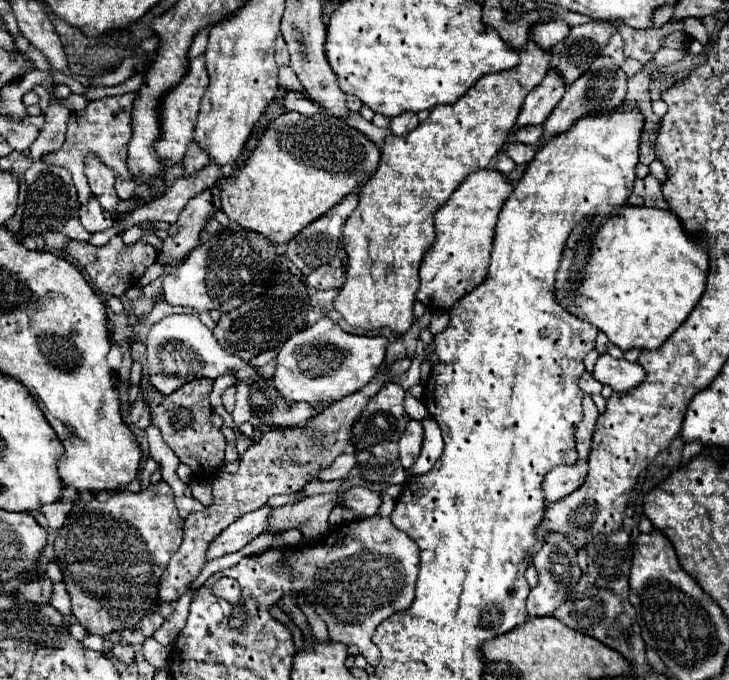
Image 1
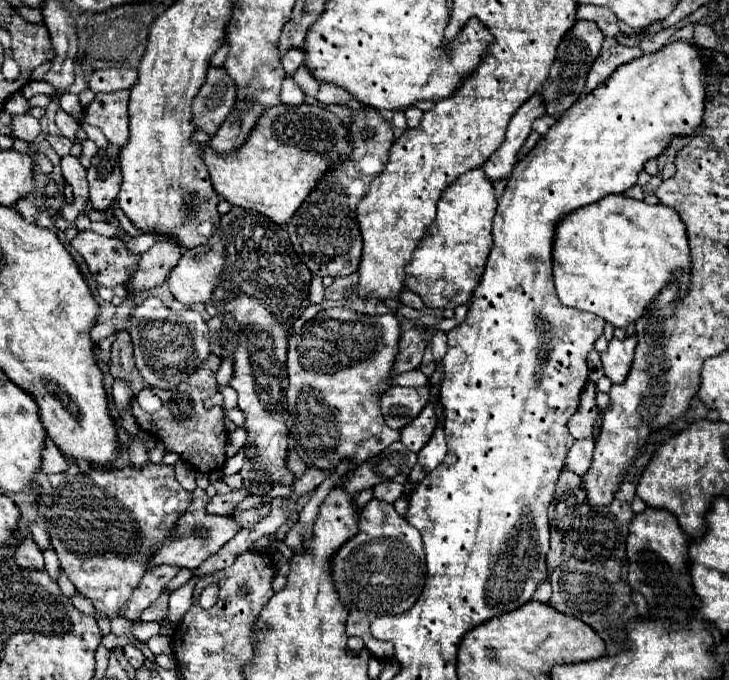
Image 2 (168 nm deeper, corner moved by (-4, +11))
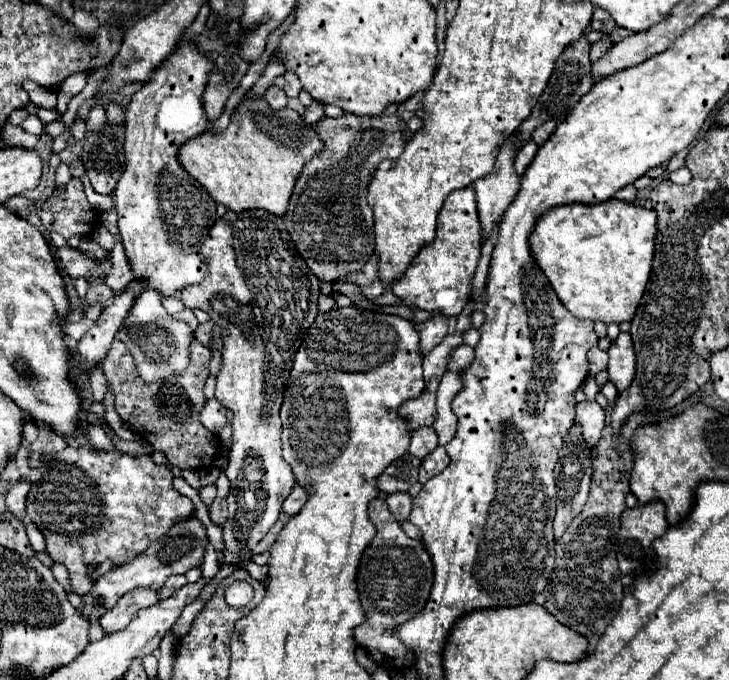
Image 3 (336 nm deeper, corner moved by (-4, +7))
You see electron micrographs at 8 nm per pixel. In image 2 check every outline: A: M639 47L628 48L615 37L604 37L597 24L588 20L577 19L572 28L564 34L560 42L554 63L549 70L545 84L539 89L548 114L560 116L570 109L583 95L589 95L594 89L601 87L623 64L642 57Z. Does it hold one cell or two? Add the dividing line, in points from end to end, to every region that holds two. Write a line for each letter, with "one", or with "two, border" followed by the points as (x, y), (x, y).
A: two, border (605, 37), (601, 41), (598, 54), (587, 71), (582, 89), (583, 94)

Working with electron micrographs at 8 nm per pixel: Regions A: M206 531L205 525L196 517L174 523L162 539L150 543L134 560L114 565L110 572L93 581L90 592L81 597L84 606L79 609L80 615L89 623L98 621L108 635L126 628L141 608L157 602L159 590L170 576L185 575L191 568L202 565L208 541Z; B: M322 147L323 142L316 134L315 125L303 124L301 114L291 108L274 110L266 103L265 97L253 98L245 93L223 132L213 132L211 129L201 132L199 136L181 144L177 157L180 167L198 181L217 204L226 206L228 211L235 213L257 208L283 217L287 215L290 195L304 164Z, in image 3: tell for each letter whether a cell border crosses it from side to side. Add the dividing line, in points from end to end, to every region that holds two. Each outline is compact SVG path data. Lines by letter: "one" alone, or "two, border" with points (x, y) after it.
A: two, border (158, 593), (154, 590), (147, 590), (144, 587), (132, 590), (125, 594), (98, 620)
B: one

